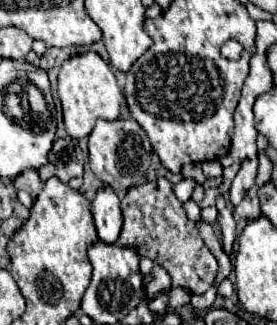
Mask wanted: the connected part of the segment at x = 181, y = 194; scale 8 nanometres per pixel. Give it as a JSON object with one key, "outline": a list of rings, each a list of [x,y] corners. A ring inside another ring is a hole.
{"outline":[[[183,178],[179,184],[175,184],[175,186],[173,186],[173,190],[175,190],[175,196],[177,196],[181,202],[187,202],[187,200],[191,200],[193,188],[195,188],[195,182],[193,182],[193,180],[189,180],[189,178]]]}

